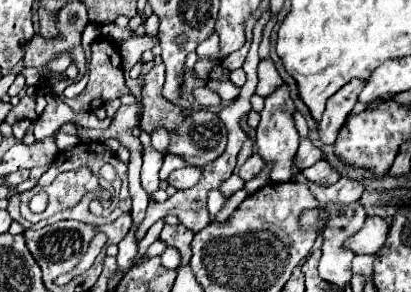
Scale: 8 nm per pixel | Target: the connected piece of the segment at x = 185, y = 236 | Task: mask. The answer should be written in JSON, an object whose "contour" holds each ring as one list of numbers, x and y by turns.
{"contour":[[166,224,166,226,162,228,160,238,162,238,168,246,174,246,174,248,180,250,180,254,182,254,182,264,190,260,190,256,192,256,190,244,192,244,192,238,194,238,192,230,188,230,186,226,180,226,180,224,178,224,178,226,168,226,168,224]]}

